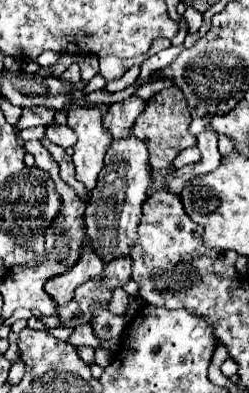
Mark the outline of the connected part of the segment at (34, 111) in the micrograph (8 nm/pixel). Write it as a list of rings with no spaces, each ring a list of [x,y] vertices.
[[[24,107],[22,115],[16,123],[16,129],[28,129],[28,127],[38,127],[38,125],[48,125],[54,119],[54,111],[48,107]]]

